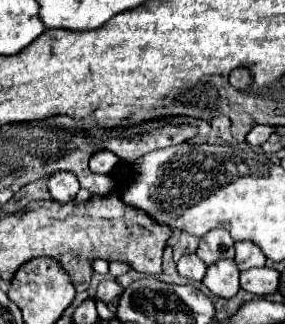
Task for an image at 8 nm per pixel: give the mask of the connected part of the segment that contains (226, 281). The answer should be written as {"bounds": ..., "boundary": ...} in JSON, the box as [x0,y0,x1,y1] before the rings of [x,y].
{"bounds":[202,259,240,299],"boundary":[[[220,259],[220,261],[212,263],[206,269],[206,275],[204,275],[202,283],[218,297],[224,297],[224,299],[234,297],[240,289],[238,267],[236,267],[234,259]]]}

